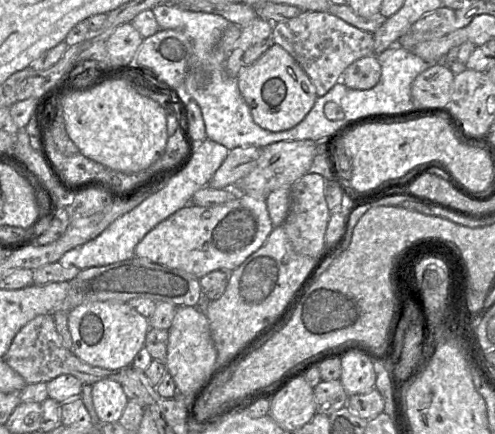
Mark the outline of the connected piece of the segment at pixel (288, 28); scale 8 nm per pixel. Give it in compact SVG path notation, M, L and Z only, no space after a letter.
M302 11L297 17L273 23L273 42L285 49L301 66L316 88L318 97L341 80L345 69L356 60L374 55L373 34L362 31L329 12Z

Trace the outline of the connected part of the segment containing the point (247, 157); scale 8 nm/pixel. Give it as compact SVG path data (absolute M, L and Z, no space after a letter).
M237 147L229 150L226 159L206 186L232 189L236 182L255 168L261 148L263 147Z

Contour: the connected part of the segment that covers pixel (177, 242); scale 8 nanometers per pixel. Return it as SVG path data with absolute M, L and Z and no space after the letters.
M248 194L210 207L192 203L150 230L135 247L135 256L201 278L214 270L231 272L256 252L273 230L265 198Z

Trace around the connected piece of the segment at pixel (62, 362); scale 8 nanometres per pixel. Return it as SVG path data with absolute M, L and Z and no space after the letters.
M51 314L38 315L24 325L13 338L3 359L27 384L47 383L62 374L72 375L82 384L92 385L100 380L114 380L121 384L126 369L108 370L81 361L71 350L64 347Z

